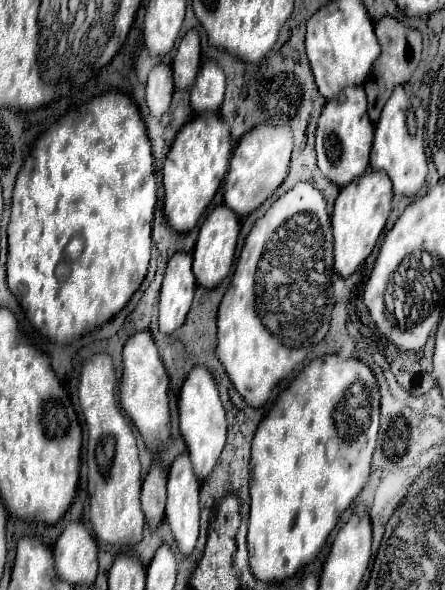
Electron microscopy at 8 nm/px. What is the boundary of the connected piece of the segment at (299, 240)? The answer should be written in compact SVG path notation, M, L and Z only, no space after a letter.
M298 183L284 193L246 237L232 283L218 309L216 355L236 391L252 407L264 405L274 385L292 373L308 355L308 347L320 343L328 333L332 261L326 199L312 183Z

